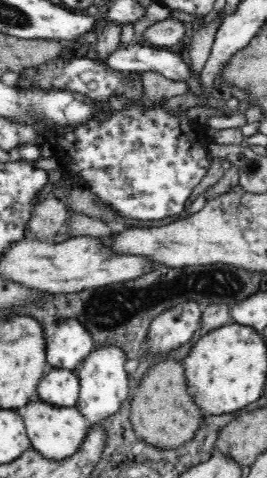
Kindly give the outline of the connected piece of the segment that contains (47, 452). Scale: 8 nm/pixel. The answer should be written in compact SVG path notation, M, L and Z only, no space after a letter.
M39 397L27 402L18 413L23 417L32 447L52 460L63 460L71 456L81 446L90 426L76 406L53 406L48 402L43 402Z

